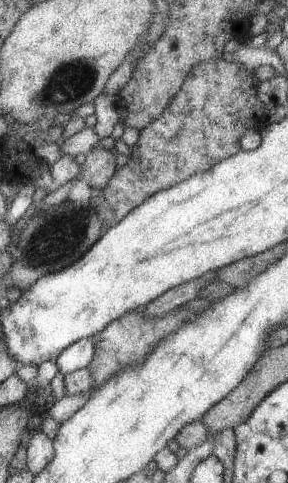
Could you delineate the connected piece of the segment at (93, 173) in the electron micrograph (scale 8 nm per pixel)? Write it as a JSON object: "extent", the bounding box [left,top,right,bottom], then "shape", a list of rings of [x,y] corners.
{"extent":[76,147,117,191],"shape":[[[98,147],[86,154],[86,161],[79,166],[80,173],[76,179],[88,184],[94,191],[102,191],[117,171],[116,161],[116,154]]]}

